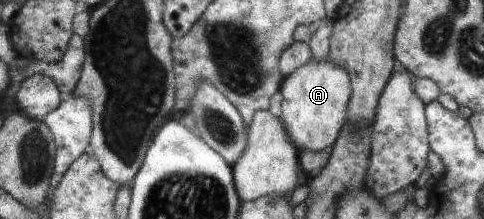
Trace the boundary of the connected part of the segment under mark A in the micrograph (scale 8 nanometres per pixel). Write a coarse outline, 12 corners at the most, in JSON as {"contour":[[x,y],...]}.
{"contour":[[310,59],[282,83],[300,152],[332,148],[348,123],[352,79]]}

